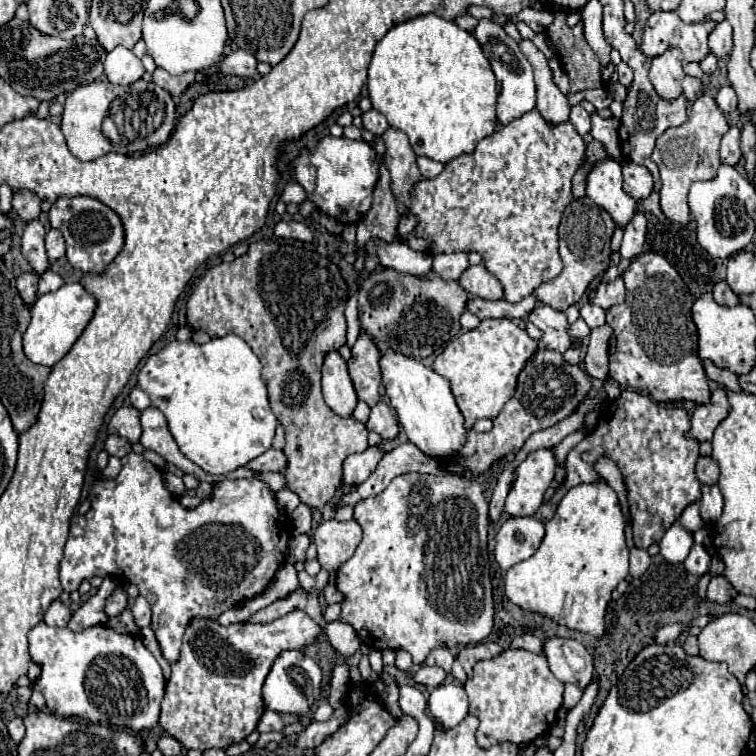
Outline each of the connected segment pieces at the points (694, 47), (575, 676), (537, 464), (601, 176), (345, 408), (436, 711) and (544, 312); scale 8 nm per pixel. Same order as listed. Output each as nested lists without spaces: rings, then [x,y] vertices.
[[[654,11],[644,25],[640,49],[646,57],[656,57],[668,47],[678,45],[684,53],[684,65],[690,61],[702,61],[710,53],[708,35],[714,27],[714,21],[684,23],[674,11]]]
[[[550,637],[542,645],[542,653],[548,659],[550,671],[562,683],[574,683],[580,689],[586,689],[586,685],[594,679],[594,659],[582,643]]]
[[[536,449],[514,469],[514,483],[508,491],[504,511],[512,517],[534,515],[556,475],[552,449]]]
[[[610,157],[594,163],[588,171],[586,195],[598,207],[606,209],[620,227],[624,227],[636,213],[636,201],[622,191],[622,167]]]
[[[330,351],[322,365],[322,395],[330,409],[340,417],[350,417],[356,407],[356,391],[350,381],[346,361],[338,351]]]
[[[460,683],[438,685],[428,697],[428,707],[432,719],[438,721],[444,729],[456,727],[468,715],[468,697],[464,685]]]
[[[536,305],[530,311],[528,321],[544,331],[544,337],[540,339],[540,343],[546,349],[554,349],[558,353],[564,353],[570,347],[572,339],[568,335],[568,321],[566,321],[564,313],[554,311],[548,305]]]

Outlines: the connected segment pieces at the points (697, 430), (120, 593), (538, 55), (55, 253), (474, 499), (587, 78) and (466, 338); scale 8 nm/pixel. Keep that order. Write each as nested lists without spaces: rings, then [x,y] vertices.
[[[716,389],[712,393],[712,403],[710,405],[698,405],[690,417],[690,431],[686,433],[692,439],[698,441],[710,441],[716,425],[726,419],[730,411],[730,403],[726,397],[724,389]]]
[[[118,583],[118,587],[114,589],[114,593],[112,593],[112,595],[108,597],[108,601],[106,601],[106,613],[108,613],[110,617],[114,617],[114,615],[122,613],[122,611],[126,609],[126,605],[128,605],[126,587],[124,587],[124,583]]]
[[[522,39],[520,43],[520,51],[524,53],[524,57],[530,61],[530,65],[534,67],[534,83],[536,83],[536,109],[540,111],[540,115],[558,125],[562,121],[568,121],[570,115],[570,105],[568,105],[568,97],[564,93],[560,93],[560,89],[556,87],[556,83],[552,81],[552,69],[548,65],[548,59],[544,57],[542,51],[536,49],[536,45],[528,39]]]
[[[50,229],[50,231],[46,233],[46,251],[48,251],[50,263],[54,263],[54,261],[58,261],[60,257],[64,257],[66,245],[64,245],[62,233],[58,233],[58,229]]]
[[[456,473],[398,475],[380,495],[354,507],[354,521],[362,527],[362,541],[354,555],[340,565],[336,587],[346,595],[340,621],[350,623],[364,643],[376,651],[406,649],[414,665],[422,665],[436,647],[476,645],[490,635],[494,607],[486,547],[488,501],[478,479]]]
[[[552,13],[554,21],[546,29],[546,35],[560,51],[560,63],[570,77],[570,91],[578,93],[584,89],[602,87],[602,65],[596,53],[584,39],[584,27],[568,27],[566,13]]]
[[[484,319],[476,329],[470,329],[454,339],[434,359],[434,371],[444,375],[452,385],[452,393],[458,409],[464,415],[466,429],[472,429],[478,419],[494,419],[502,411],[504,403],[514,395],[518,373],[526,367],[526,361],[534,357],[536,349],[538,341],[532,339],[526,329],[514,321]]]

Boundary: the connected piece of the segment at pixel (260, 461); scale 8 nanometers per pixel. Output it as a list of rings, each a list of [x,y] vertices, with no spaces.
[[[268,449],[266,453],[262,453],[262,457],[256,457],[254,461],[250,461],[250,465],[246,465],[246,469],[250,471],[282,471],[284,467],[286,457],[278,449]]]

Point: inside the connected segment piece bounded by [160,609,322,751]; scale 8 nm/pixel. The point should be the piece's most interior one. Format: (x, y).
(214, 698)

